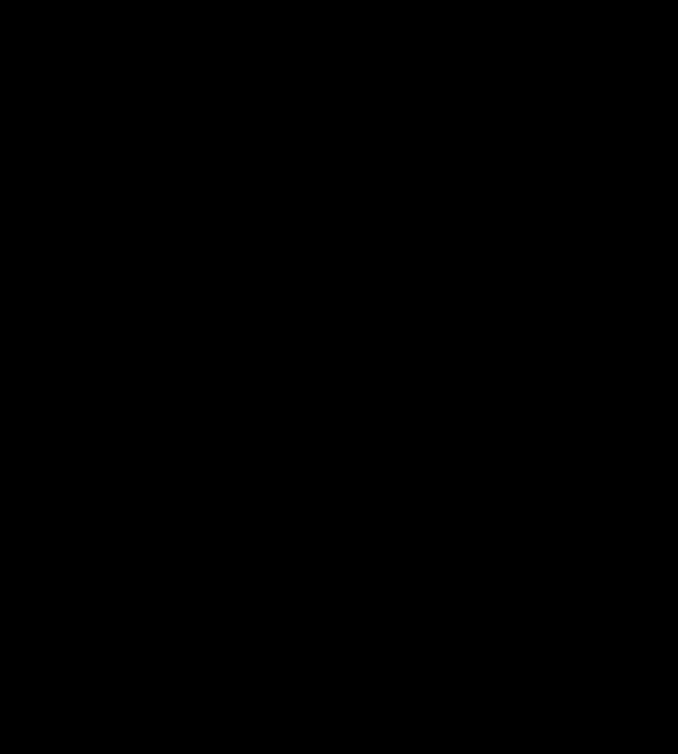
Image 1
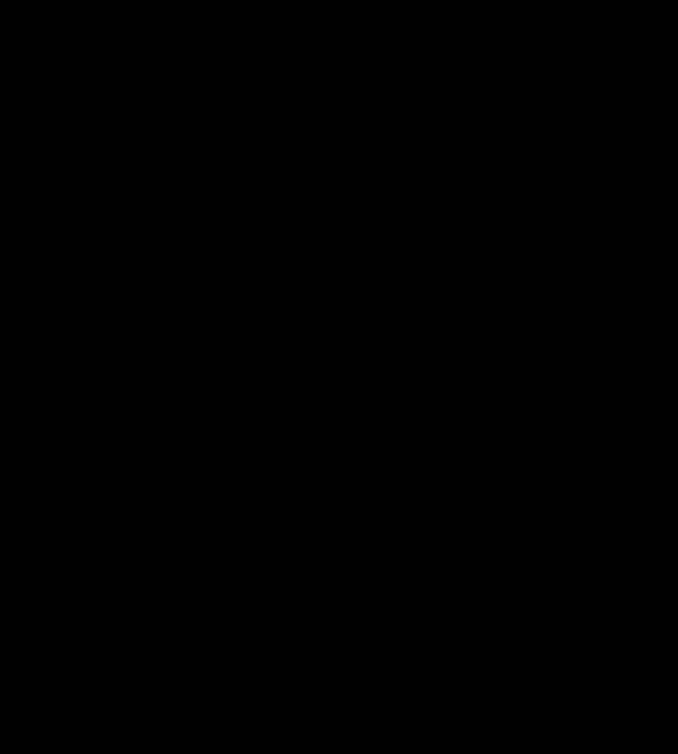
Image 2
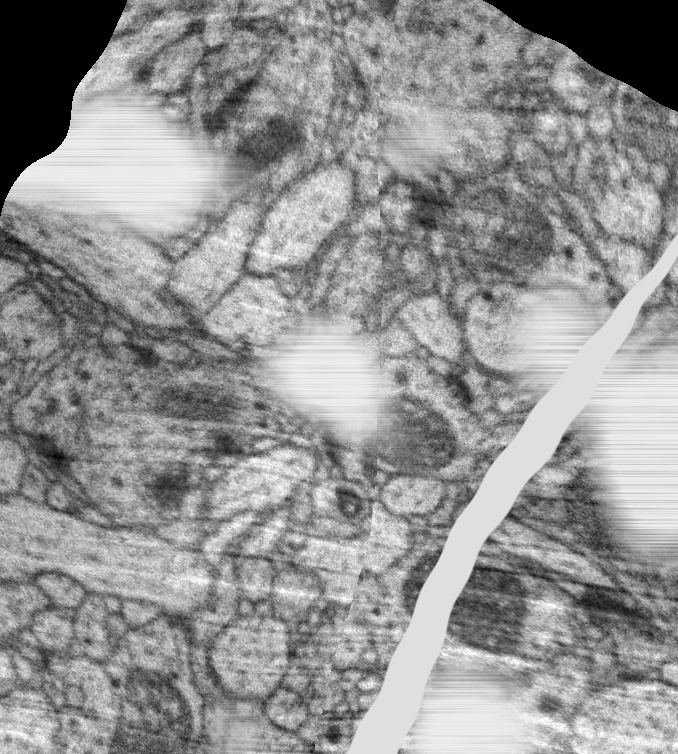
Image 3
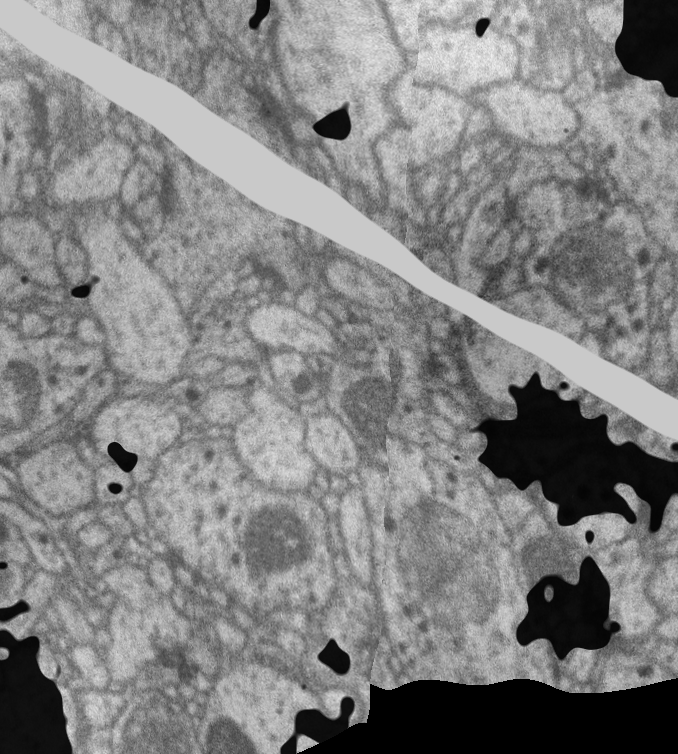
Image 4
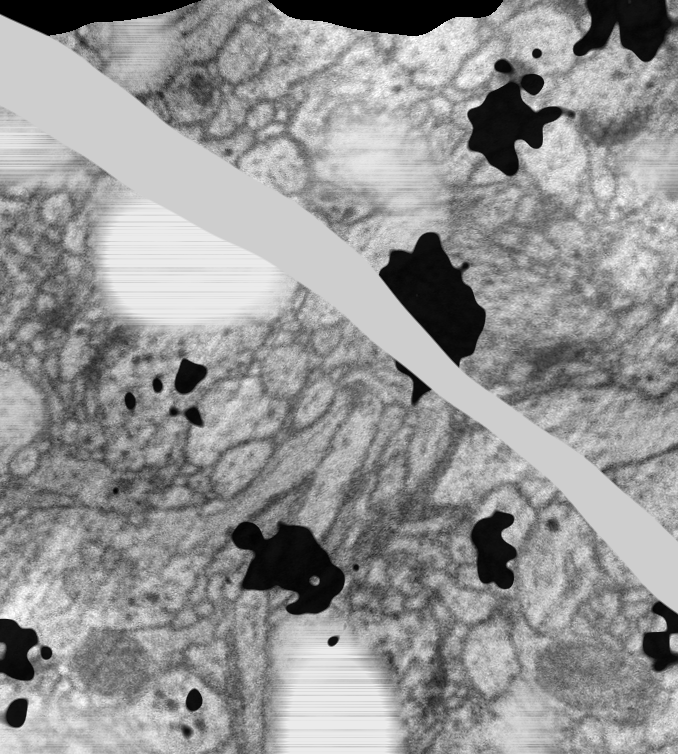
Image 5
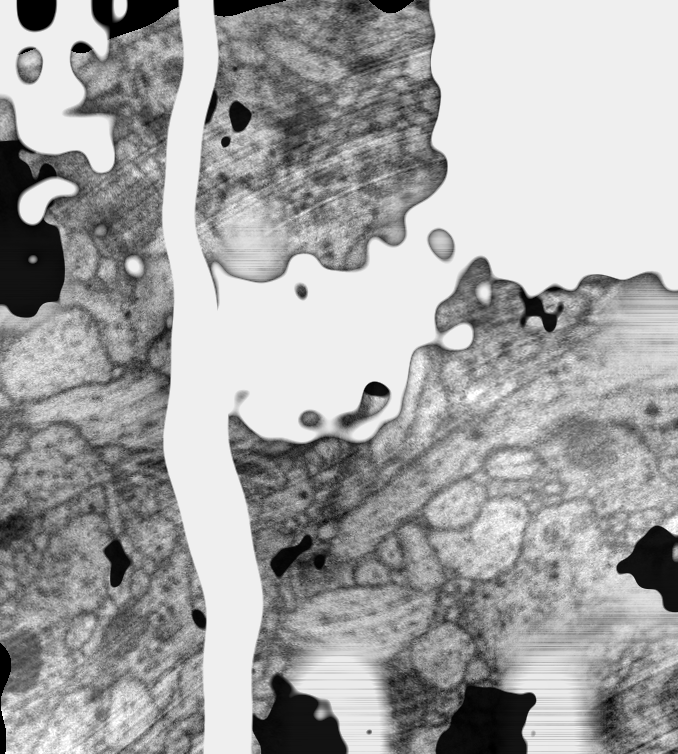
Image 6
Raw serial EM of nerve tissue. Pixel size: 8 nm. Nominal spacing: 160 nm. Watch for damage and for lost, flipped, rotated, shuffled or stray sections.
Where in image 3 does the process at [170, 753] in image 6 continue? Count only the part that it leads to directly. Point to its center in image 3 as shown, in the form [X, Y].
[54, 630]

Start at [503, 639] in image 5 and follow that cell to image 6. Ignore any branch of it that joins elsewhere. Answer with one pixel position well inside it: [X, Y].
[238, 223]

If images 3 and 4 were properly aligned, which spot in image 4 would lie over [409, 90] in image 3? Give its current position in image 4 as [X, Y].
[634, 137]

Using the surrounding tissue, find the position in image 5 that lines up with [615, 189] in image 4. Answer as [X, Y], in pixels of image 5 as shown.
[433, 717]

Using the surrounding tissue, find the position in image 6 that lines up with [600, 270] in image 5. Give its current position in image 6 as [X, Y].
[104, 566]

